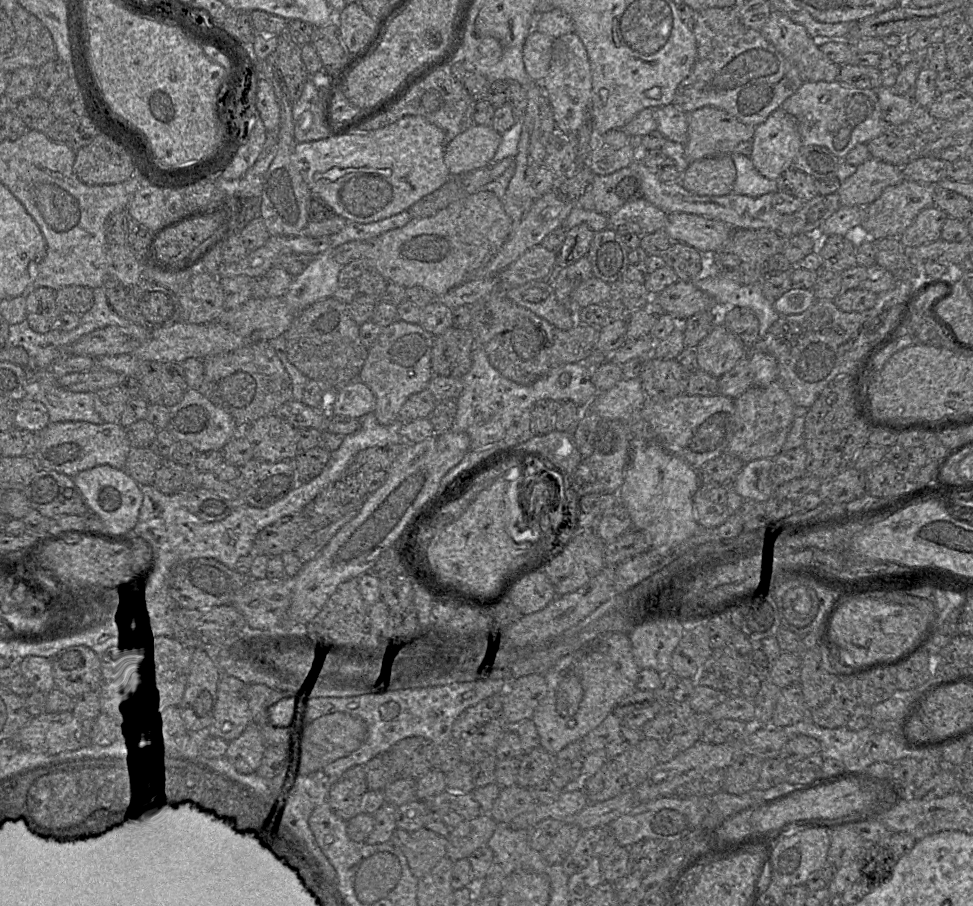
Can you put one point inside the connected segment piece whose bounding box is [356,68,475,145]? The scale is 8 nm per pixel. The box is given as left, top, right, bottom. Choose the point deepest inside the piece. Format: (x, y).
(442, 100)

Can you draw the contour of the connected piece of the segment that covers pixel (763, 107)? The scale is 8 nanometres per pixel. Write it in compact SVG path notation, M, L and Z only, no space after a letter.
M734 6L697 12L693 32L697 42L697 58L690 74L679 84L673 102L685 113L712 106L726 111L744 124L756 127L804 84L797 67L779 53L760 31L746 27Z

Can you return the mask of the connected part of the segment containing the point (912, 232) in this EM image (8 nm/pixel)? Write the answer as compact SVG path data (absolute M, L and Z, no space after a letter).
M936 206L922 210L913 223L899 236L900 242L907 249L914 249L941 239L947 214Z

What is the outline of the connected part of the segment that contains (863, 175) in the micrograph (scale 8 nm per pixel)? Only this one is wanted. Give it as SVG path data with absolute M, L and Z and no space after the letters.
M870 157L857 166L854 174L841 182L837 191L840 204L865 207L879 198L886 187L903 180L902 167Z

